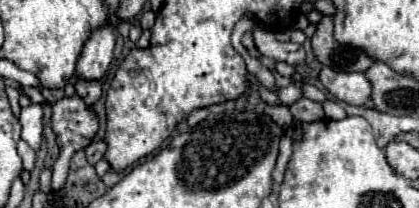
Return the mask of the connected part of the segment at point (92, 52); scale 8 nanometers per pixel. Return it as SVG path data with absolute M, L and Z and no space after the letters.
M108 23L90 35L76 65L76 79L100 81L106 75L114 51L114 31L116 27Z

